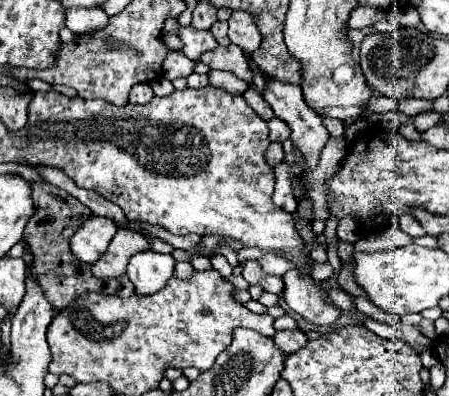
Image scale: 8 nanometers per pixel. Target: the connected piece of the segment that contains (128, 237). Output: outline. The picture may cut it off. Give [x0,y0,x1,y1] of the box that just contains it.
[93,228,151,278]

